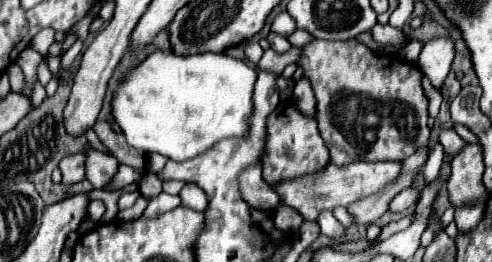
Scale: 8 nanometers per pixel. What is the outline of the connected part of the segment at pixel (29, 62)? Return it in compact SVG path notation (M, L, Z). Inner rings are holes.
M27 47L27 49L19 55L19 59L17 59L17 65L23 69L25 79L27 79L27 87L23 89L25 95L31 95L31 85L33 85L33 81L37 79L35 69L37 69L39 63L41 63L41 55L39 55L35 49L31 49L31 47Z

